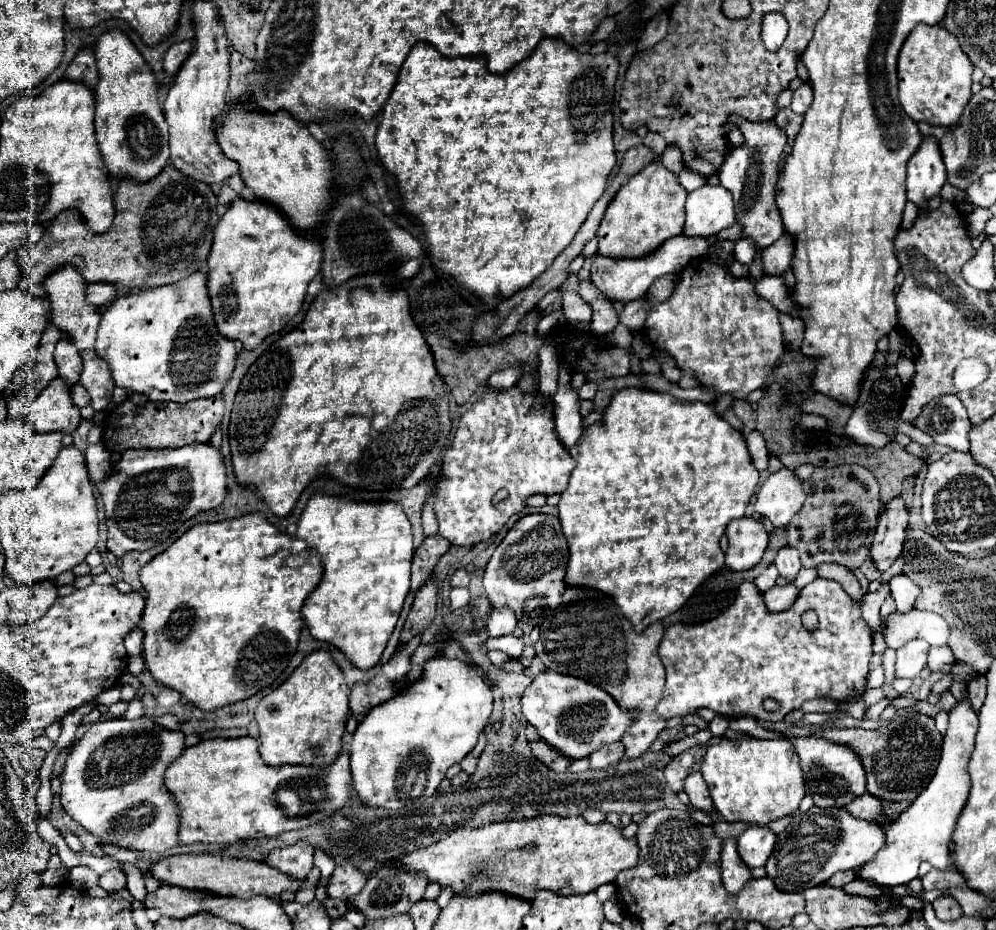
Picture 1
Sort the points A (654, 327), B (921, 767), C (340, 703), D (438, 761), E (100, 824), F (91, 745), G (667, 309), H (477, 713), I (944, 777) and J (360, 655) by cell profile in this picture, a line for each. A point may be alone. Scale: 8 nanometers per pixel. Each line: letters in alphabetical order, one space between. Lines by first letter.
A G
B
C
D H
E F
I
J

